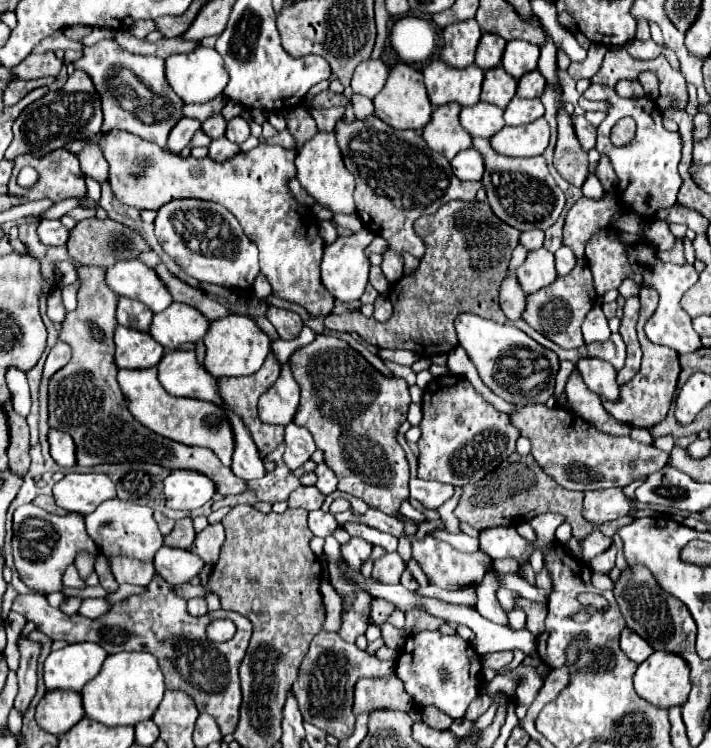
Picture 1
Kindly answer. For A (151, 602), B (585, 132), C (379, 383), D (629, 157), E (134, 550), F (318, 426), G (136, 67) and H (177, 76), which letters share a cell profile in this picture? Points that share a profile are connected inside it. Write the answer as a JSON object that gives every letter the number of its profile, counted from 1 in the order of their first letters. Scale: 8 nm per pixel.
{"A":1,"B":2,"C":3,"D":4,"E":5,"F":3,"G":6,"H":7}

